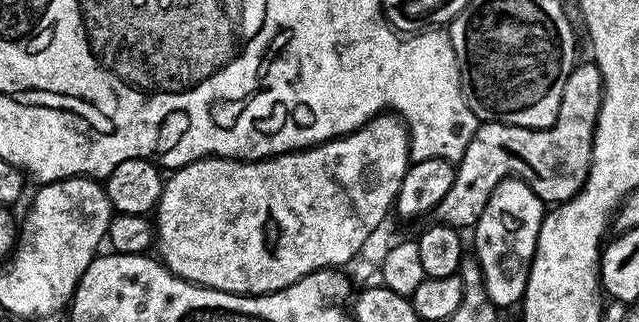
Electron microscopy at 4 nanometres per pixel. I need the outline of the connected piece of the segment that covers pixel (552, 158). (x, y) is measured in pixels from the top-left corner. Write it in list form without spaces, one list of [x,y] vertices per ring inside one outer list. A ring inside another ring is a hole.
[[[594,62],[577,63],[566,78],[558,118],[549,128],[523,128],[513,124],[484,122],[471,133],[468,145],[455,165],[454,186],[434,209],[435,223],[457,230],[475,229],[478,218],[498,182],[519,177],[545,205],[555,206],[577,196],[588,177],[592,139],[604,97],[604,75]]]

